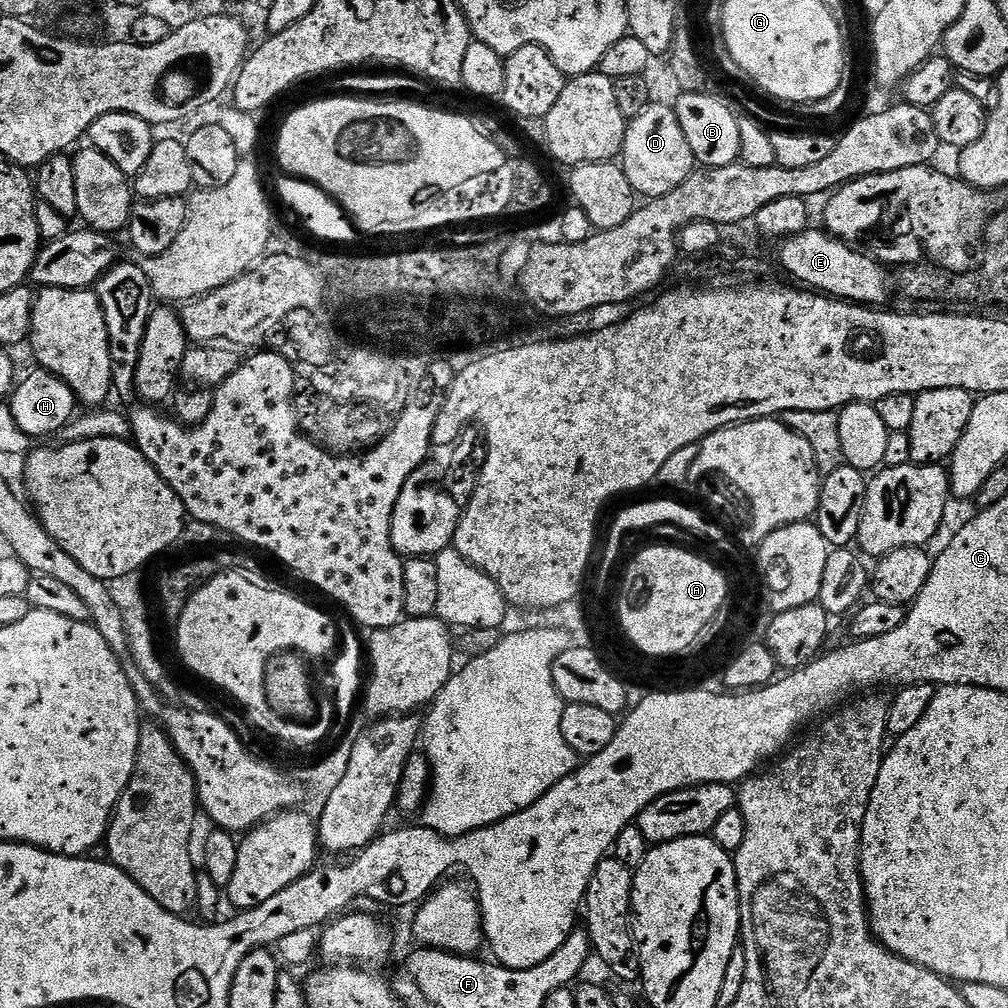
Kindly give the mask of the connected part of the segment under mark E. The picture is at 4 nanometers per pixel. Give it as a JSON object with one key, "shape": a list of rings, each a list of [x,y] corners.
{"shape":[[[815,226],[809,227],[799,236],[789,236],[780,248],[780,264],[805,289],[815,290],[817,293],[846,300],[853,304],[865,306],[880,306],[888,296],[890,276],[884,272],[885,265],[871,256],[857,252],[855,248],[837,240],[835,236]]]}

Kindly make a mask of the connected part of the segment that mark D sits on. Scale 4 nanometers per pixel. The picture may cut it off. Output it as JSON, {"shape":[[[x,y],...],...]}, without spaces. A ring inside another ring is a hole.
{"shape":[[[654,102],[638,118],[627,121],[624,129],[622,167],[626,178],[630,178],[632,191],[640,198],[653,198],[670,194],[686,182],[686,178],[697,167],[690,142],[678,126],[675,107],[671,103]]]}

